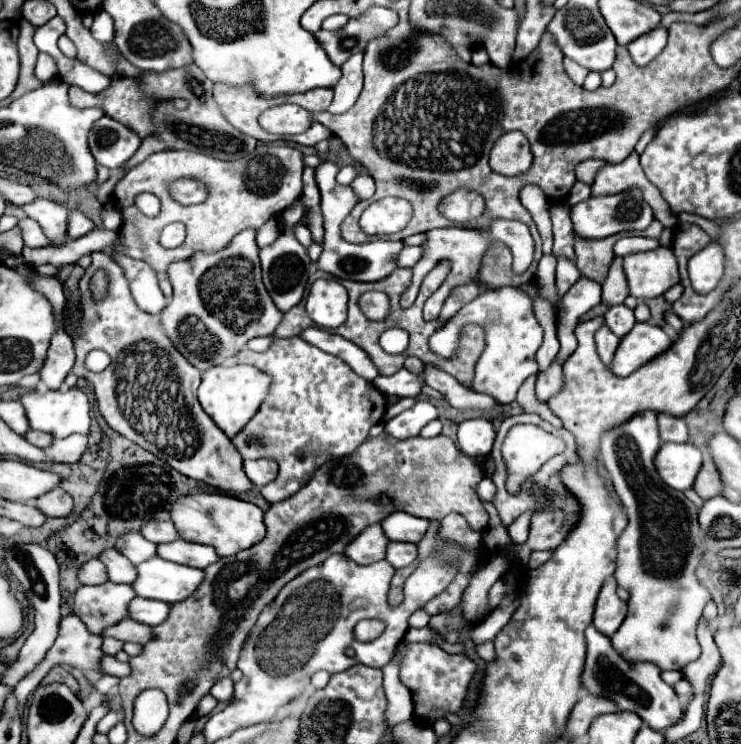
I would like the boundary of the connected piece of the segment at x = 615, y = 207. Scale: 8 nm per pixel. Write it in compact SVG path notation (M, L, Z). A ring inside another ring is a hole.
M629 188L625 192L613 194L613 196L593 196L585 202L579 202L571 208L571 220L575 234L581 238L607 238L617 232L629 232L629 230L645 230L653 222L653 210L643 200L643 194L639 188Z

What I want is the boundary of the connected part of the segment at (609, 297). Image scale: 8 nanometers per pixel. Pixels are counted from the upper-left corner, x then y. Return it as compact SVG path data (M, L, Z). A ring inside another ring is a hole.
M616 256L609 268L609 276L603 284L603 302L623 304L627 296L629 296L629 288L627 288L627 280L623 272L623 258Z

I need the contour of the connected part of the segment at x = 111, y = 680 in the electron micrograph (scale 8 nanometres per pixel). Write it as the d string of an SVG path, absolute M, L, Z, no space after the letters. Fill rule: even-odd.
M101 676L97 682L95 682L95 688L101 692L101 694L105 694L105 692L109 692L113 686L117 686L119 684L119 678L115 678L115 676Z

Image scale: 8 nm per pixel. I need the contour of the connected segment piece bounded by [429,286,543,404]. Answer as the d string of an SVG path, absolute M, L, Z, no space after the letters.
M503 286L493 292L483 292L477 300L469 302L457 316L453 316L443 328L433 332L429 338L430 349L442 358L450 358L456 351L461 330L466 324L477 324L485 330L485 348L475 364L473 390L495 398L497 404L511 404L519 386L535 372L535 352L543 342L543 328L535 320L531 300L519 288Z

